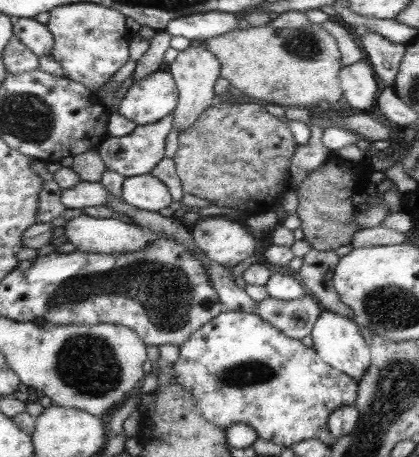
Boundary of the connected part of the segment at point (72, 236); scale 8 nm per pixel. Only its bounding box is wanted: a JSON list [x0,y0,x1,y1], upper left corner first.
[64,213,149,254]

